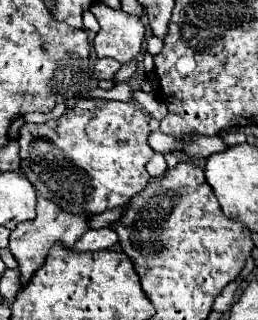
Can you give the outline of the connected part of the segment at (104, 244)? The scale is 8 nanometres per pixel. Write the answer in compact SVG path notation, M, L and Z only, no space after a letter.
M100 228L100 230L88 230L78 238L78 242L72 246L74 252L96 252L96 250L106 250L110 246L118 244L116 232L110 228Z

